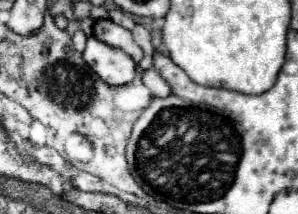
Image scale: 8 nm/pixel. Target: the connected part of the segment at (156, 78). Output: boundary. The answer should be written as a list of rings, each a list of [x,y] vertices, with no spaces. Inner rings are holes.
[[[154,69],[144,71],[144,75],[142,75],[142,83],[150,89],[150,93],[152,93],[154,97],[166,97],[166,95],[170,95],[170,87],[168,87],[168,83],[166,83]]]

